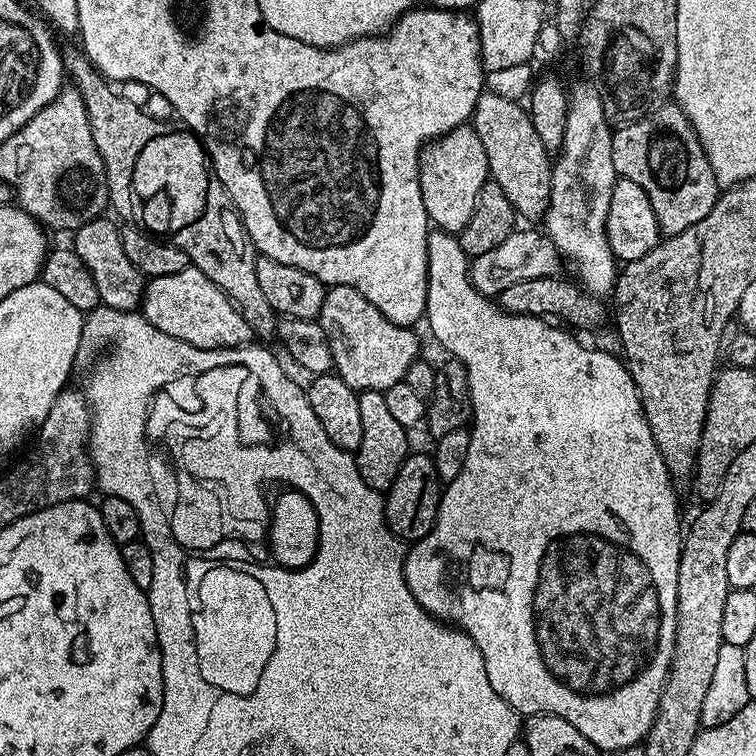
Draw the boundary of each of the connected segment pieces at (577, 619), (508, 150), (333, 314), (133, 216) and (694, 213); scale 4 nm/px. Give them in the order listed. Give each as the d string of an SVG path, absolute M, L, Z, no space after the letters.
M429 231L426 324L428 320L437 342L448 351L451 359L460 360L462 366L466 366L472 395L472 437L462 474L443 485L438 514L430 534L407 549L404 558L406 586L410 586L410 594L418 598L418 606L425 608L437 620L458 626L460 631L474 638L482 667L490 676L490 686L494 686L494 690L498 690L498 694L502 694L504 701L521 717L543 714L562 718L570 722L578 734L590 738L590 742L594 742L594 746L604 754L615 754L618 750L643 745L656 717L676 649L682 524L680 528L680 504L672 489L672 475L666 470L666 462L662 462L662 454L658 454L640 395L623 359L600 347L587 348L579 344L571 336L571 331L555 328L552 325L555 323L547 319L505 312L495 299L483 296L472 287L469 261L464 258L452 260L452 248L454 252L454 240L449 233Z
M485 90L478 98L470 124L478 138L482 138L491 180L502 186L506 198L510 198L512 207L523 219L525 216L528 220L543 221L550 206L553 161L534 131L527 107L519 100L502 98Z
M333 284L325 291L318 322L330 346L335 375L340 376L346 386L356 389L357 393L384 392L390 386L401 383L410 366L421 355L420 340L412 333L415 331L409 325L395 324L392 317L382 314L374 302L366 302L366 298L362 298L362 294L358 294L352 286Z
M66 50L63 57L65 71L86 104L94 144L102 156L103 165L106 166L109 207L115 210L117 214L114 214L121 221L124 219L128 224L141 223L141 202L136 202L136 184L132 184L132 178L136 178L136 164L140 164L136 160L140 160L140 154L144 154L148 144L154 144L157 133L166 128L165 123L110 90L106 79L89 62L83 51Z
M669 102L657 112L651 112L629 119L625 128L617 127L613 131L614 170L617 177L638 182L646 190L661 233L665 237L677 236L682 230L690 230L694 222L702 222L714 210L722 189L714 178L702 142L680 105Z

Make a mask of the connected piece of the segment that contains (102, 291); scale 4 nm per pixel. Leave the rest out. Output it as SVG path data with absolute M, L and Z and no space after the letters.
M97 218L86 222L86 226L77 228L74 233L74 250L82 262L86 262L86 270L90 270L94 278L94 286L98 286L98 298L106 308L118 310L121 314L132 314L141 307L146 287L146 277L126 258L126 250L122 250L120 228L115 219Z

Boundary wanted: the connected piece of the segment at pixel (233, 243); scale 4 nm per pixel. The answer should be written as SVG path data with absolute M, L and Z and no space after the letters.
M207 152L202 153L202 168L206 178L206 190L198 216L176 228L167 223L162 224L163 235L168 236L176 248L185 252L191 267L202 270L202 274L206 274L206 278L210 278L214 286L218 286L231 298L242 318L246 318L252 328L253 337L268 342L268 339L272 340L276 335L278 316L273 312L270 302L266 302L262 289L258 287L257 250L244 228L244 223L240 221L240 214L232 204L230 194L214 171Z

